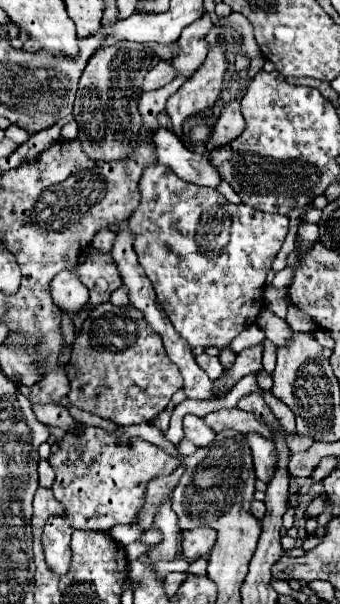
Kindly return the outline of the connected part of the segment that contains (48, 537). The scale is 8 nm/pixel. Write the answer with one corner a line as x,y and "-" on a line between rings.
85,425
79,433
65,433
63,439
51,445
49,463
55,469
53,495
65,505
63,517
53,517
55,525
43,527
43,551
49,569
65,575
71,565
71,529
103,531
119,523
133,523
141,503
143,491
153,477
169,475
179,467
179,461
145,439
125,439
115,431

